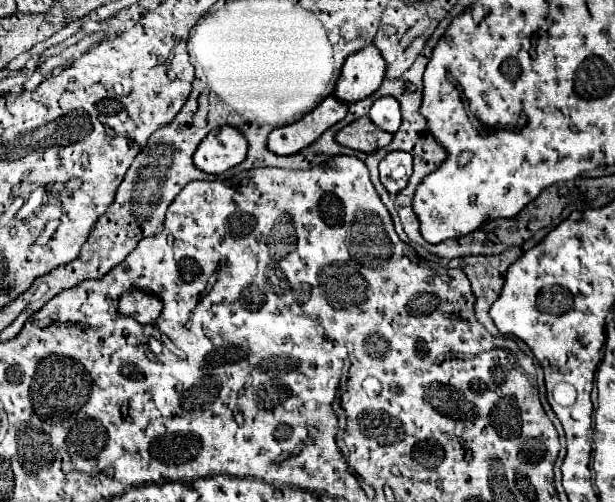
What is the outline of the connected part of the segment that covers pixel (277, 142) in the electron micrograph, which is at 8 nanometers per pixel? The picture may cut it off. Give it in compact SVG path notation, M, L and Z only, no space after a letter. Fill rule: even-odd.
M327 97L311 113L303 115L301 121L271 131L267 147L277 155L293 155L309 147L325 129L341 121L347 109L347 103L341 103L337 97Z

